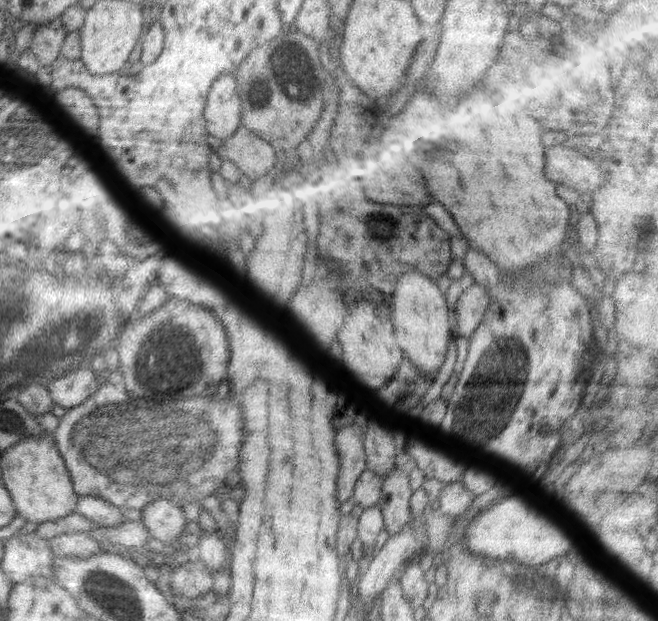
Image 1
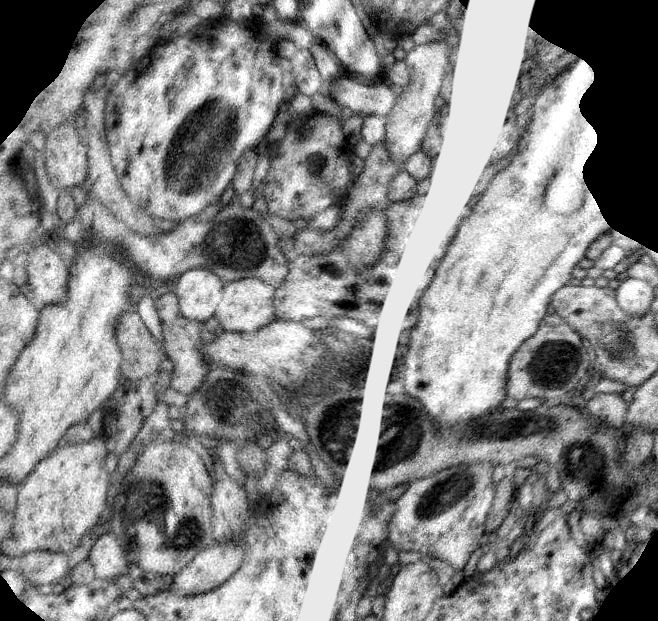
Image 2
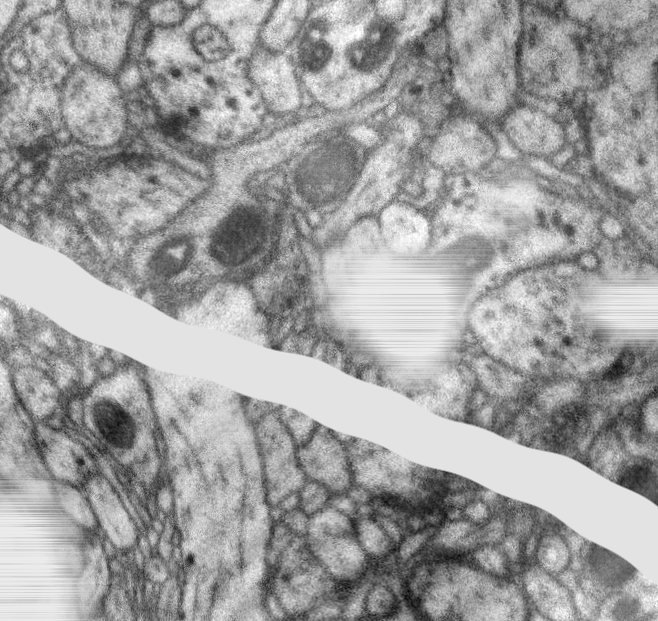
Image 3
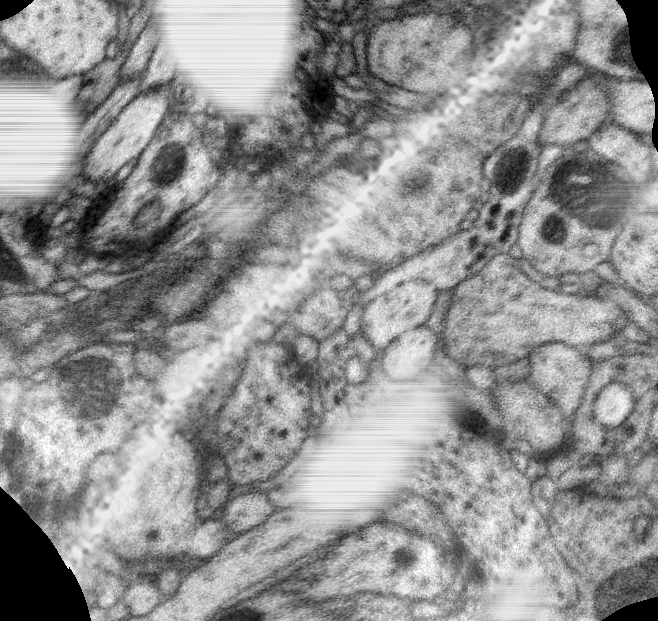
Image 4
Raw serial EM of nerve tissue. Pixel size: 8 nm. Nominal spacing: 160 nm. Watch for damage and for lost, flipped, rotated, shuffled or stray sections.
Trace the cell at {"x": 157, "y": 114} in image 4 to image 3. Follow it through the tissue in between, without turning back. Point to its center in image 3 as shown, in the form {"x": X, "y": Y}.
{"x": 112, "y": 517}

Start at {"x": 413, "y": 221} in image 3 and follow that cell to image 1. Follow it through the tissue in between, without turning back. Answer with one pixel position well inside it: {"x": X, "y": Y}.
{"x": 419, "y": 313}

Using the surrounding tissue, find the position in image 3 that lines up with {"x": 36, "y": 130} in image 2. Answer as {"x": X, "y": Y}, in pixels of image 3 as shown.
{"x": 657, "y": 246}

